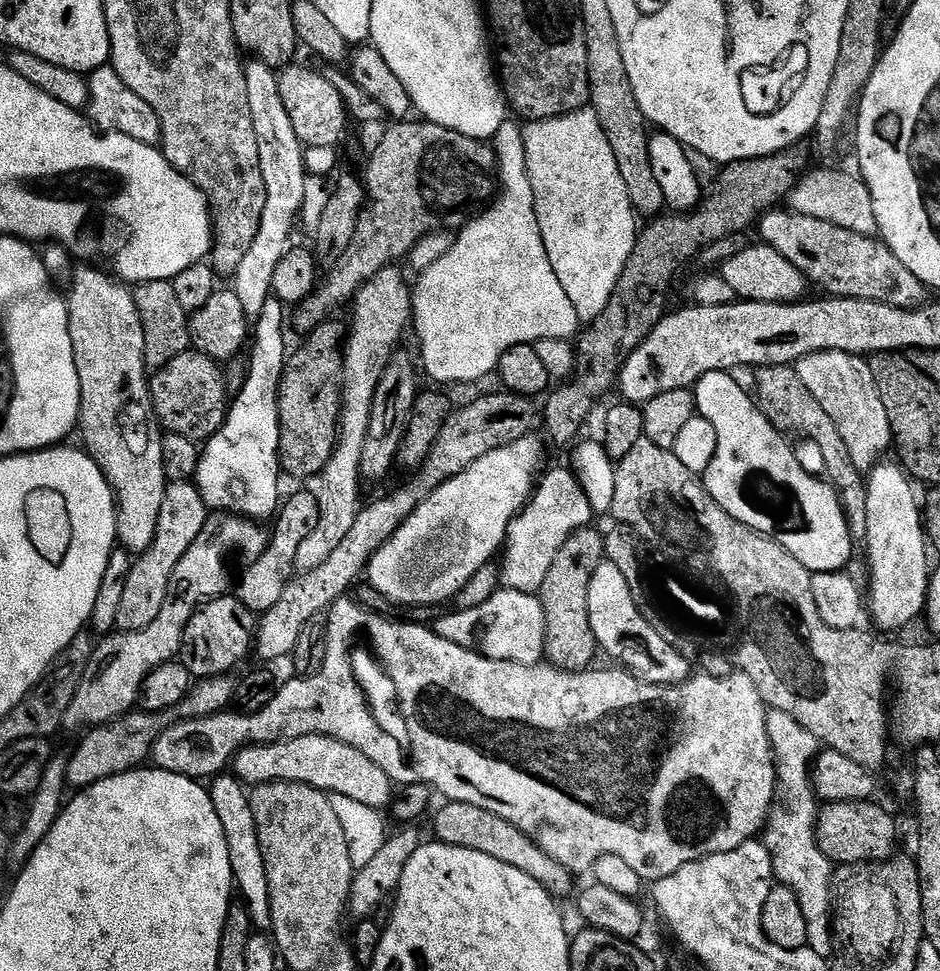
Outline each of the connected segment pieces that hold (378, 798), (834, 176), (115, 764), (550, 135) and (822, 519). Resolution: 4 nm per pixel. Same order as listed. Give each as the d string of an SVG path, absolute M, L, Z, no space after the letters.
M303 736L273 744L251 744L237 754L234 774L245 786L294 782L362 802L362 806L377 810L387 809L394 799L394 782L378 762L370 762L362 750L354 750L354 746L346 746L346 742L338 742L338 738L329 736Z
M820 168L817 172L810 172L799 177L786 197L787 207L791 211L806 214L806 218L822 218L822 222L842 226L842 230L854 230L854 234L877 235L874 198L870 198L870 190L859 175L851 176L836 168Z
M231 675L210 676L193 683L182 702L171 712L145 712L133 710L111 720L108 724L95 725L83 733L84 741L71 749L72 757L68 767L68 784L76 790L83 790L92 784L102 782L111 776L133 771L152 755L154 742L177 720L206 718L225 711L233 703L236 684Z
M590 106L558 118L531 121L522 133L531 189L534 196L540 196L536 213L538 226L542 230L542 242L546 246L546 258L550 258L550 266L554 266L554 274L558 274L558 282L562 282L566 298L574 302L578 318L582 322L590 322L606 310L606 302L610 302L610 294L614 294L614 286L618 286L618 278L634 250L638 213L632 207L626 182L618 171L610 142L597 120L597 112Z
M709 374L702 377L694 386L696 412L712 422L714 424L714 429L720 433L720 446L714 451L710 469L710 477L712 476L712 484L710 480L710 494L714 498L714 502L718 502L722 506L722 510L726 510L730 514L730 518L742 520L746 526L759 528L763 536L775 538L777 542L784 545L786 551L790 554L794 554L794 558L798 558L798 562L802 562L802 566L806 566L809 572L838 572L847 569L849 567L847 565L848 559L852 556L854 541L848 529L848 523L844 517L844 507L840 504L840 498L836 494L836 489L828 483L827 479L821 478L819 475L817 475L818 477L811 476L811 474L800 465L800 460L796 457L795 450L784 441L787 440L785 433L778 431L778 429L768 421L759 403L757 403L751 395L748 397L747 394L744 393L743 386L736 384L734 377L735 375L732 374Z

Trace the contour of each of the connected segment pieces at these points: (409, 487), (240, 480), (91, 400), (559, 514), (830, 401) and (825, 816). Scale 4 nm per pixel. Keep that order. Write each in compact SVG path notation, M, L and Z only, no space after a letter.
M499 391L492 392L489 396L480 396L453 410L450 418L446 418L446 426L442 426L442 434L438 434L438 442L427 449L428 457L425 458L420 473L409 484L402 485L389 496L384 496L373 504L365 503L358 518L354 518L350 534L346 534L334 554L330 554L330 558L326 558L322 566L297 575L288 583L282 598L278 598L278 602L274 602L274 606L270 606L270 610L259 617L254 645L257 657L260 655L264 660L291 657L296 651L296 643L306 622L327 613L336 601L345 599L353 591L354 585L365 575L368 563L376 551L400 529L402 522L406 522L410 514L414 514L414 510L418 510L422 502L426 502L430 494L434 494L434 490L441 488L450 478L462 474L462 470L478 462L478 458L490 454L490 450L510 446L518 442L518 438L533 431L532 423L535 420L537 423L538 420L537 405L535 408L532 405L535 403L529 397L520 396L517 392Z
M271 295L266 298L266 306L262 306L262 314L255 317L254 339L250 344L250 352L252 348L252 365L247 365L244 383L239 385L237 392L240 393L238 393L237 396L235 393L234 399L231 401L228 414L224 418L223 426L221 426L203 445L200 461L198 462L198 470L194 477L194 483L196 487L199 488L208 509L215 510L216 512L230 512L234 516L242 516L257 522L264 522L264 519L266 519L267 516L269 516L269 518L275 517L282 503L282 495L280 496L280 476L282 477L282 469L280 467L280 419L278 418L278 402L276 401L276 398L280 388L280 378L284 373L286 357L290 352L290 348L287 348L287 346L284 345L284 324L286 328L286 316L284 320L284 312L286 312L284 303L276 296Z
M80 266L73 271L72 282L66 292L68 301L68 321L70 322L70 342L74 346L74 362L78 370L78 386L80 387L80 422L78 425L79 435L84 435L83 447L89 456L100 469L105 478L108 479L108 485L112 488L112 494L116 498L116 538L117 541L127 551L133 554L147 552L150 542L154 542L154 530L158 526L158 514L162 511L162 498L166 494L169 481L164 473L162 466L162 442L165 433L162 431L157 419L156 411L152 405L152 386L150 383L150 370L144 364L144 351L146 350L146 338L144 337L144 327L140 311L136 305L135 291L119 276L111 271L105 270L100 266Z
M571 467L552 468L546 472L539 477L531 500L510 522L508 537L504 540L504 561L499 561L498 567L501 585L510 590L539 593L558 550L562 550L562 542L566 542L570 534L593 523L594 513L590 498L586 498L586 490L582 490Z
M818 352L796 361L794 365L798 378L806 385L806 390L818 398L822 410L830 414L846 450L850 453L850 462L862 473L869 473L881 463L884 451L893 447L890 418L886 418L886 406L882 406L882 394L868 360L863 356L845 352Z
M872 800L862 802L825 803L816 817L816 840L820 849L826 854L833 865L842 864L875 864L878 860L891 860L896 848L896 820L883 808Z

